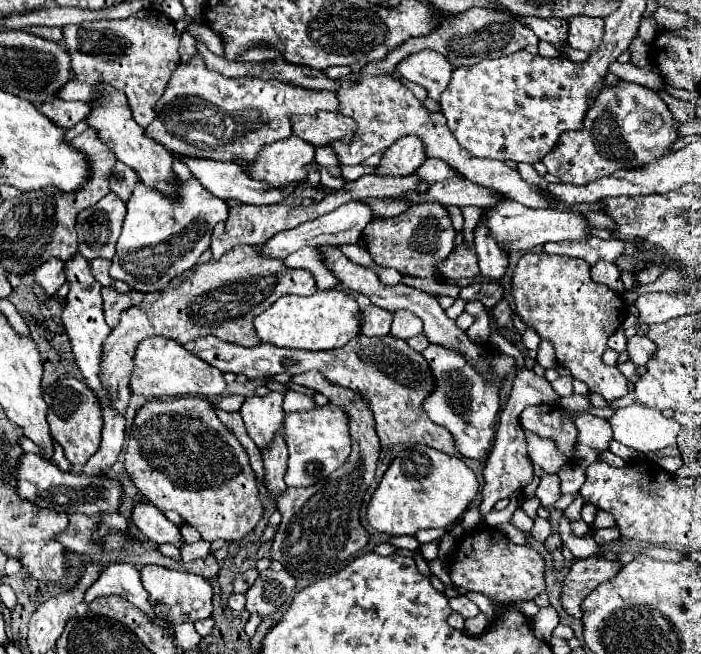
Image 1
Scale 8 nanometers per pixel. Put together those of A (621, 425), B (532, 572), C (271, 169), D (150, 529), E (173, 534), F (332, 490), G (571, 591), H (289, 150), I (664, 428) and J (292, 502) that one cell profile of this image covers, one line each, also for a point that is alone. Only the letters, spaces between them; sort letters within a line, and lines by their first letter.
A I
B
C H
D E
F J
G

